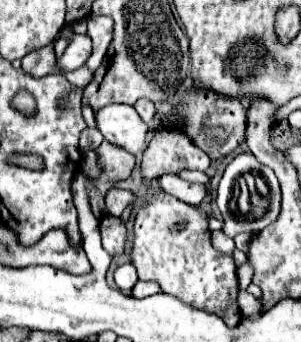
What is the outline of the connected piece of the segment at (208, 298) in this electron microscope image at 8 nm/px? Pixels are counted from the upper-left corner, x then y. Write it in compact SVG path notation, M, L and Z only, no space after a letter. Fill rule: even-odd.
M160 193L136 213L132 265L138 269L140 281L160 283L162 293L174 295L182 303L188 303L196 309L216 313L228 325L236 325L240 321L240 309L236 303L236 265L232 261L232 255L220 255L210 245L210 229L204 211L182 203L172 195ZM182 219L188 221L186 229L180 233L170 233L170 225Z

